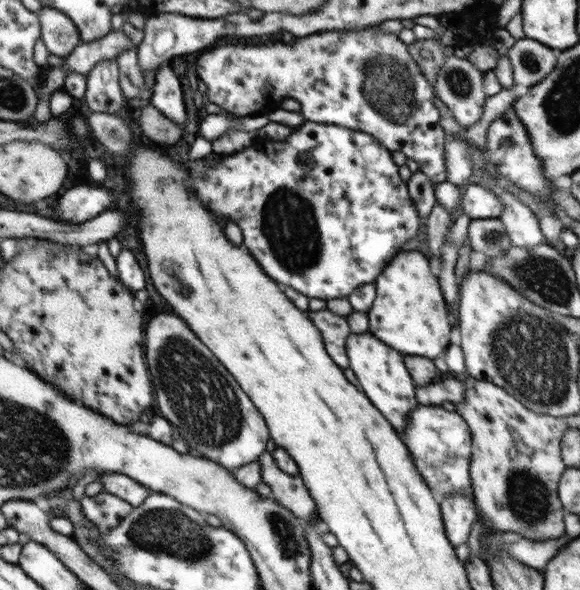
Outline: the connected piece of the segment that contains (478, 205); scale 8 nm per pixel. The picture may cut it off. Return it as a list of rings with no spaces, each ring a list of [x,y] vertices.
[[[469,184],[461,190],[462,211],[472,221],[483,218],[500,218],[504,213],[501,199],[484,186]]]

